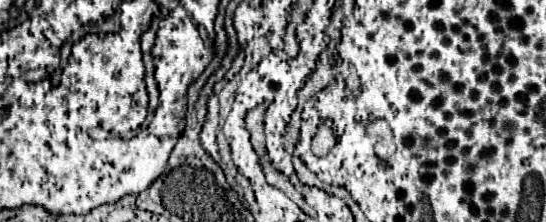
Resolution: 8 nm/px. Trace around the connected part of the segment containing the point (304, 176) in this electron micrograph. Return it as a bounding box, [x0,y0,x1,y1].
[292,157,325,189]

